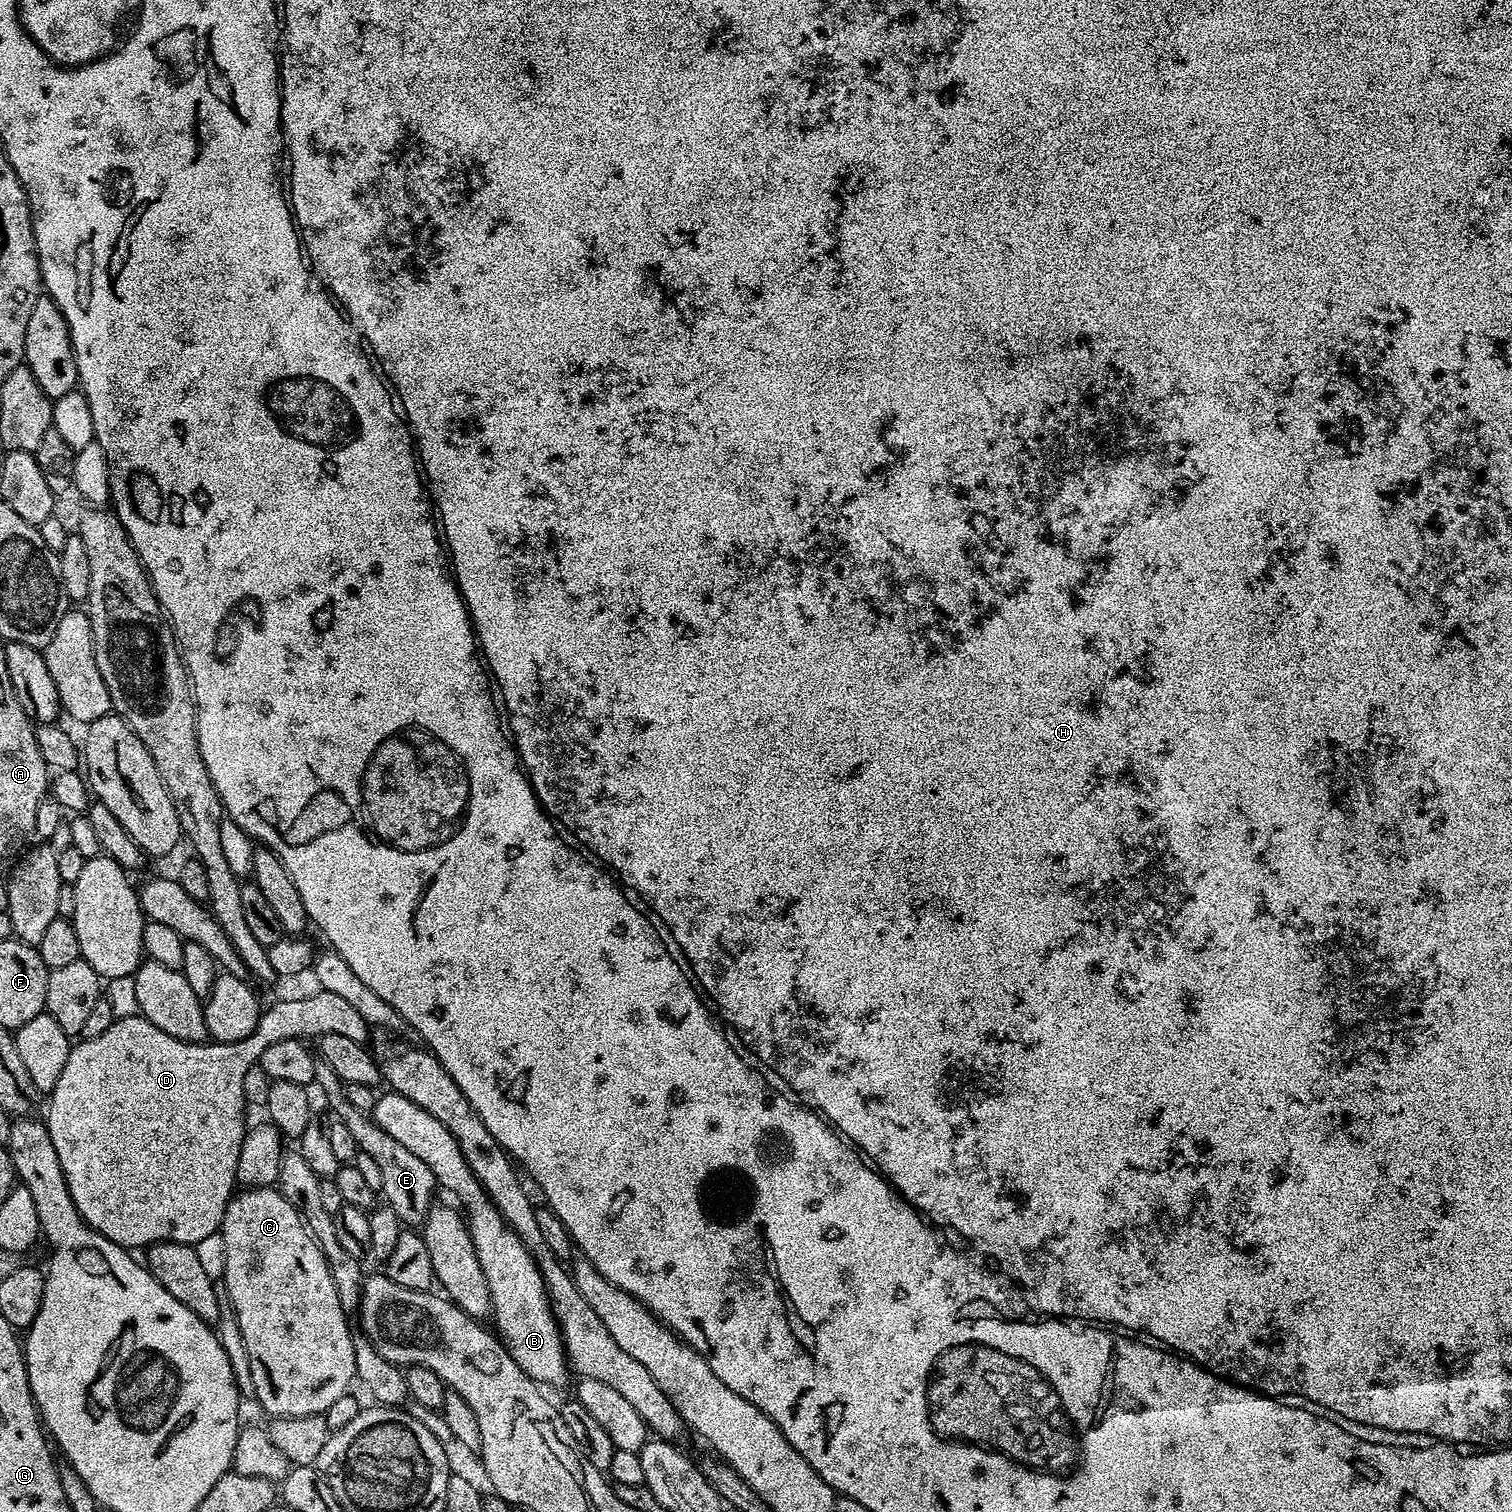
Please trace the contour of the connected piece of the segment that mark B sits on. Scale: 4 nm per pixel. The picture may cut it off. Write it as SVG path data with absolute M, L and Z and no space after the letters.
M391 1090L385 1093L385 1096L383 1093L377 1099L370 1115L379 1128L390 1134L390 1138L402 1142L402 1146L406 1146L414 1158L422 1158L422 1162L430 1166L441 1189L453 1192L460 1199L459 1207L468 1222L470 1238L474 1242L482 1274L486 1274L486 1286L490 1290L492 1303L490 1316L491 1319L496 1319L495 1331L503 1340L510 1358L514 1358L521 1370L541 1386L562 1383L570 1376L570 1365L564 1354L560 1326L552 1312L552 1302L548 1299L548 1287L544 1284L536 1259L502 1218L492 1199L484 1193L484 1188L470 1170L454 1134L450 1134L450 1130L446 1130L446 1126L442 1126L434 1114L426 1114L426 1110L422 1110L422 1106L410 1098Z

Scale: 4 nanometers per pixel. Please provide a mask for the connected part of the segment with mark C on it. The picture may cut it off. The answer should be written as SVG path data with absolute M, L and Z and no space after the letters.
M275 1187L248 1188L240 1190L233 1195L226 1206L224 1221L220 1223L220 1237L226 1242L226 1270L222 1277L222 1288L228 1291L227 1303L232 1305L232 1313L236 1315L238 1330L242 1334L242 1342L246 1342L246 1354L250 1362L250 1378L254 1382L254 1400L265 1408L269 1417L278 1416L319 1416L325 1412L332 1403L338 1402L349 1391L348 1388L356 1380L356 1367L354 1366L354 1335L353 1329L348 1329L349 1313L342 1306L338 1298L338 1290L334 1286L334 1278L328 1269L328 1263L319 1242L312 1237L308 1225L300 1211L287 1200Z

